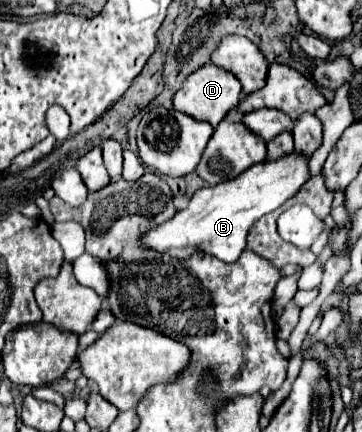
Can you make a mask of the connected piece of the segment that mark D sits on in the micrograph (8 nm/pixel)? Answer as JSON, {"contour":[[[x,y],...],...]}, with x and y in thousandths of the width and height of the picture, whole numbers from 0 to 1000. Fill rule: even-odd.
{"contour":[[[580,144],[575,153],[558,153],[552,162],[541,162],[536,171],[525,171],[514,181],[508,199],[481,218],[481,250],[541,278],[564,278],[597,296],[608,287],[608,278],[619,278],[619,269],[663,241],[663,231],[669,231],[663,190],[652,190],[652,181],[641,181],[641,171],[630,171],[624,162],[608,162],[602,153],[591,153]]]}

